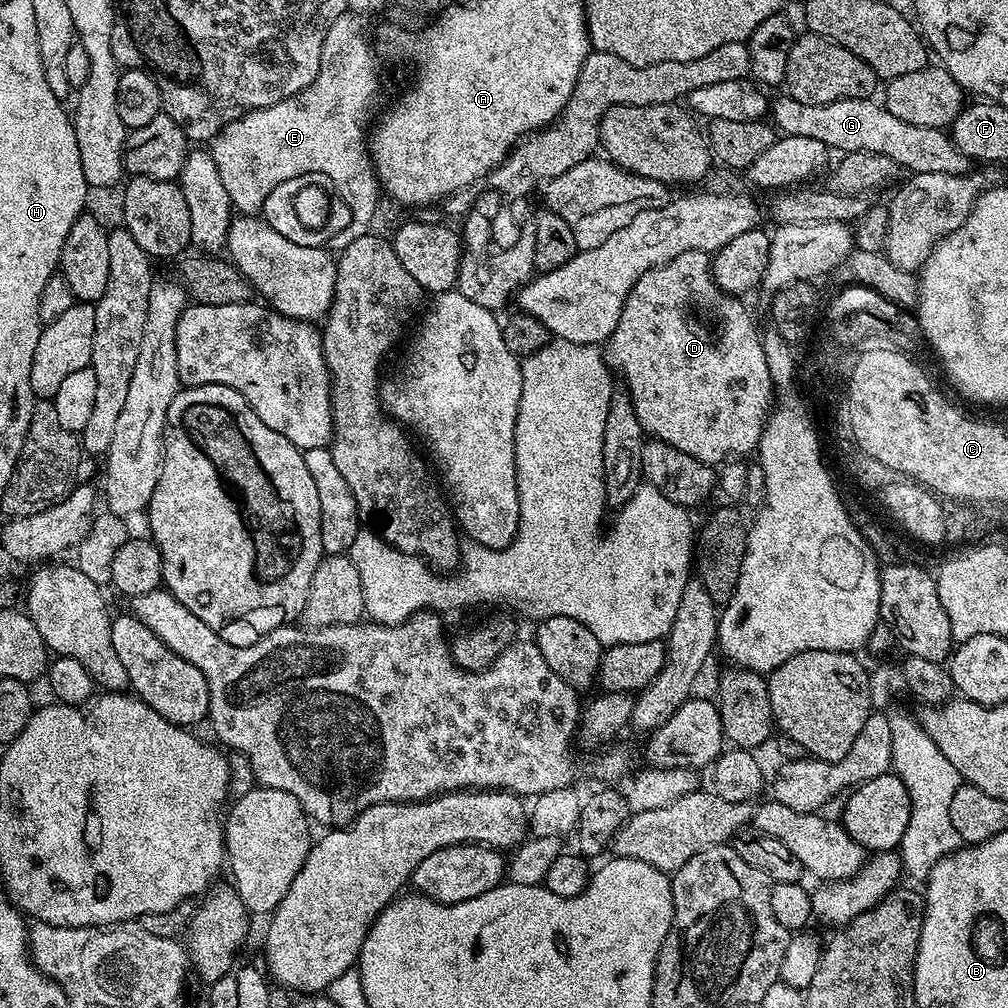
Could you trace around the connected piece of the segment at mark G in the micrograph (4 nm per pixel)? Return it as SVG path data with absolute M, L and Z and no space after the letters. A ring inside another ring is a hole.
M781 94L770 104L770 120L785 136L798 138L814 138L814 142L822 142L829 150L837 153L873 152L886 154L901 169L915 174L958 174L969 171L970 161L962 150L952 141L945 129L930 126L910 126L910 122L902 122L895 114L884 107L883 103L869 98L846 98L829 104L811 104L798 102L792 96Z

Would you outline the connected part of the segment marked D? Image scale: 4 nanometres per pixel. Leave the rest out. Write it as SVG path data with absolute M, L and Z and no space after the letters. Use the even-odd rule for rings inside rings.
M690 250L686 254L678 254L665 264L659 264L657 268L652 268L630 290L626 302L622 306L620 321L611 336L603 345L604 360L608 363L609 369L617 377L624 379L623 387L626 389L628 397L632 399L634 410L638 414L638 422L642 430L653 440L661 440L674 450L682 450L682 454L690 454L690 458L698 458L698 462L709 466L720 466L731 461L732 456L748 456L757 451L760 447L760 439L764 433L764 423L768 421L768 413L774 407L774 389L770 378L770 366L766 366L766 350L762 339L761 329L756 329L756 324L752 321L752 316L748 313L748 308L744 305L743 299L737 298L723 292L716 280L712 276L712 256L706 252Z

